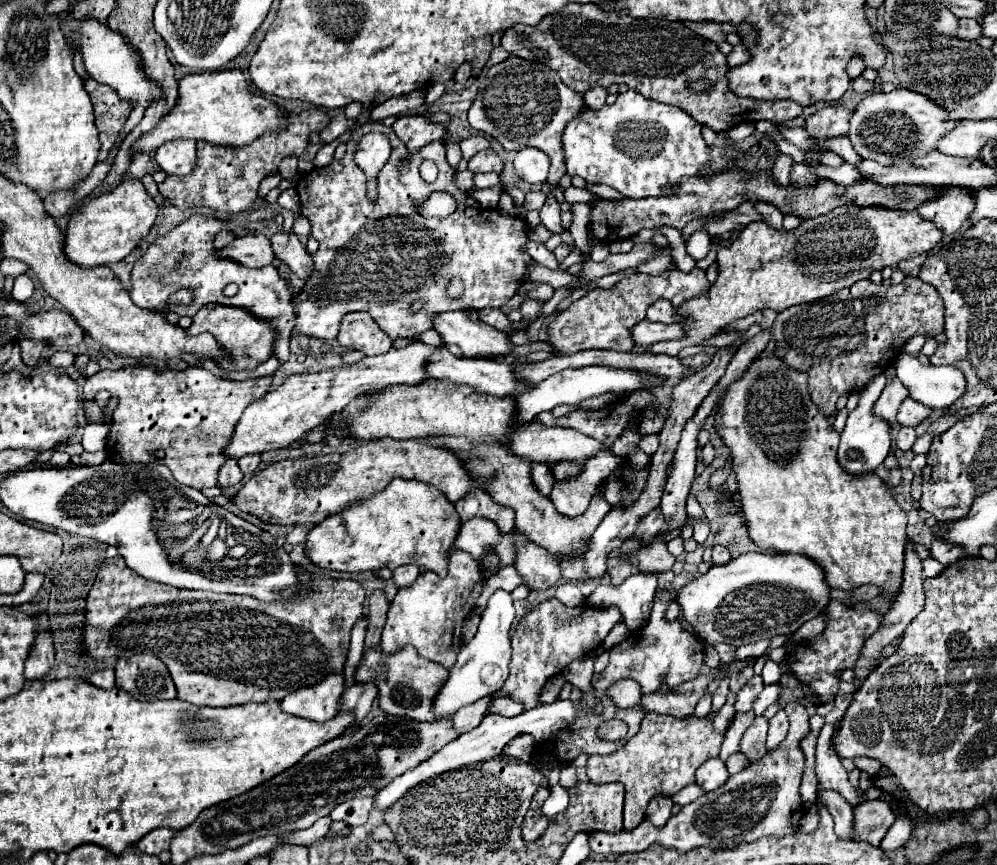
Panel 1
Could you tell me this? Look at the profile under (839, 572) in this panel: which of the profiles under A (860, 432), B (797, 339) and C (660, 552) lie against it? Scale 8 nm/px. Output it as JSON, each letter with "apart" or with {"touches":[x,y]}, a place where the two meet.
{"A":{"touches":[843,467]},"B":{"touches":[806,382]},"C":"apart"}

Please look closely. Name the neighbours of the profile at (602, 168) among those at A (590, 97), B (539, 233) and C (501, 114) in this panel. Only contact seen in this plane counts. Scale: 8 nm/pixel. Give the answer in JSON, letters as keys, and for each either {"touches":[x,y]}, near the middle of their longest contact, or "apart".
{"A":{"touches":[595,109]},"B":"apart","C":{"touches":[561,136]}}

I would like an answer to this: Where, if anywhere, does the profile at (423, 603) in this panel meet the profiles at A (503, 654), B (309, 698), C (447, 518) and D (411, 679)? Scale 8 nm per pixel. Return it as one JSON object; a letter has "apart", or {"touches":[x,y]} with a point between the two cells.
{"A":{"touches":[455,658]},"B":"apart","C":{"touches":[447,565]},"D":{"touches":[417,653]}}

